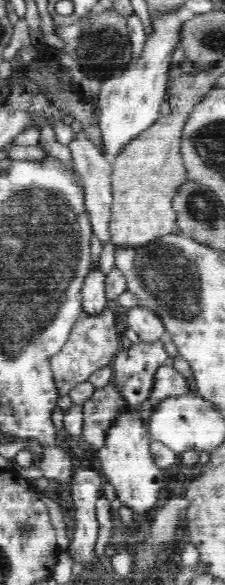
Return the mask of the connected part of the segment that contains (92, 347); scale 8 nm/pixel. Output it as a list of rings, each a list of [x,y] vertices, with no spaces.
[[[106,306],[94,314],[82,310],[69,332],[63,349],[51,360],[58,396],[67,396],[80,382],[87,381],[95,370],[110,364],[120,352],[121,342],[115,325],[115,311]]]

